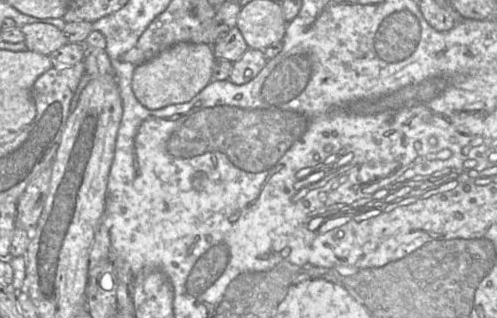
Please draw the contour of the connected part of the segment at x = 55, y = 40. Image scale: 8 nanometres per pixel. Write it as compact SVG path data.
M30 23L22 27L27 50L50 55L60 47L69 43L64 32L48 23Z

